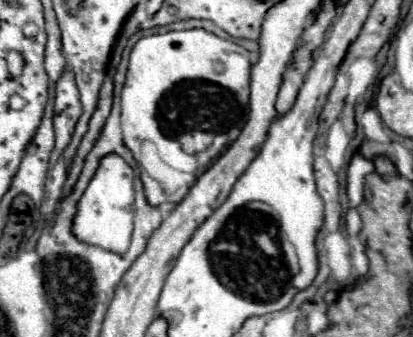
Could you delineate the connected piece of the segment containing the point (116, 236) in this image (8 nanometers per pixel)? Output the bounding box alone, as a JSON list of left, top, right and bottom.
[72,155,134,253]

